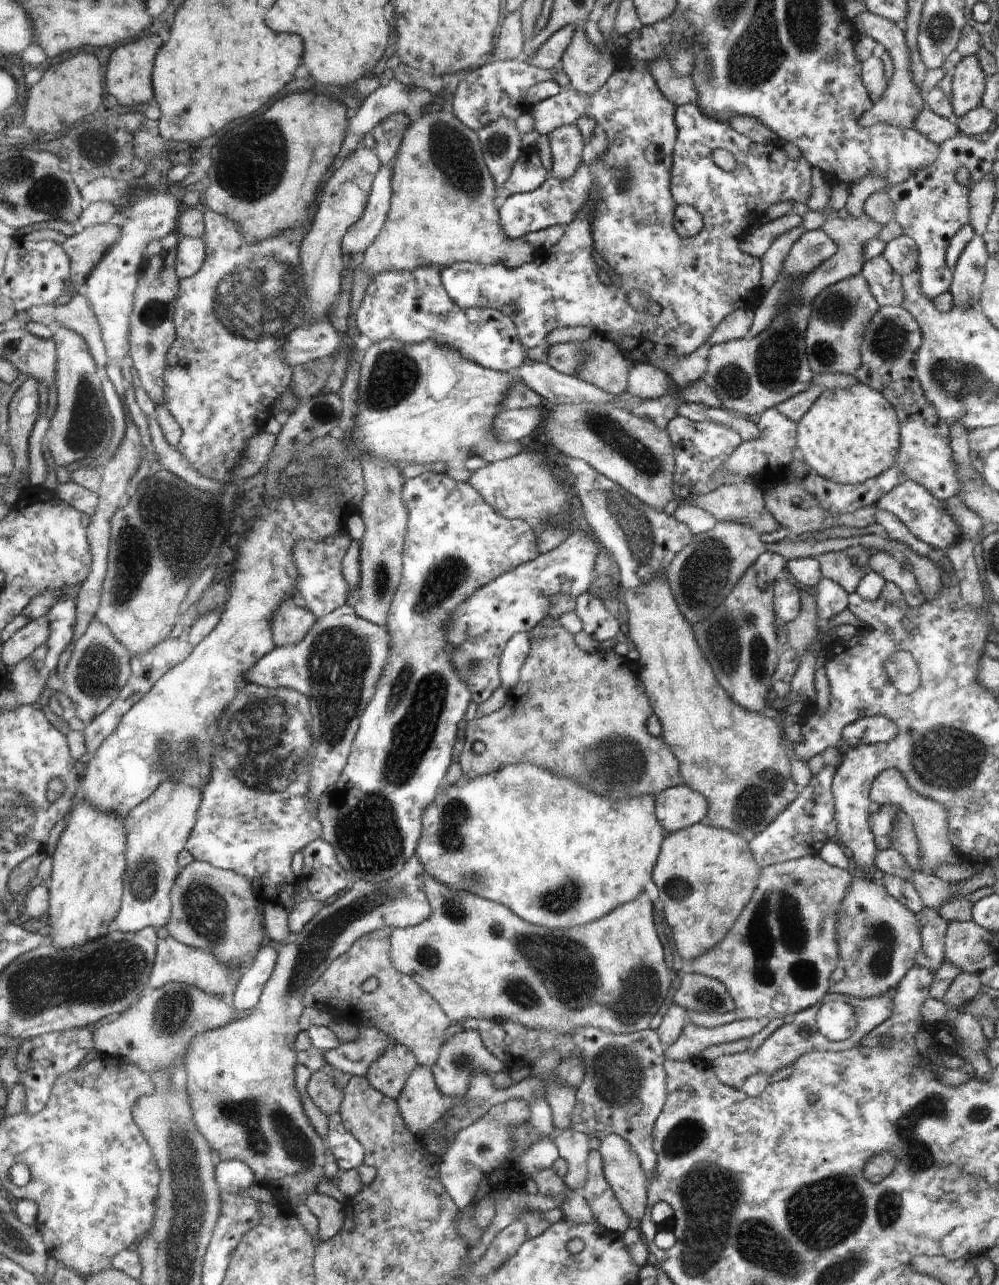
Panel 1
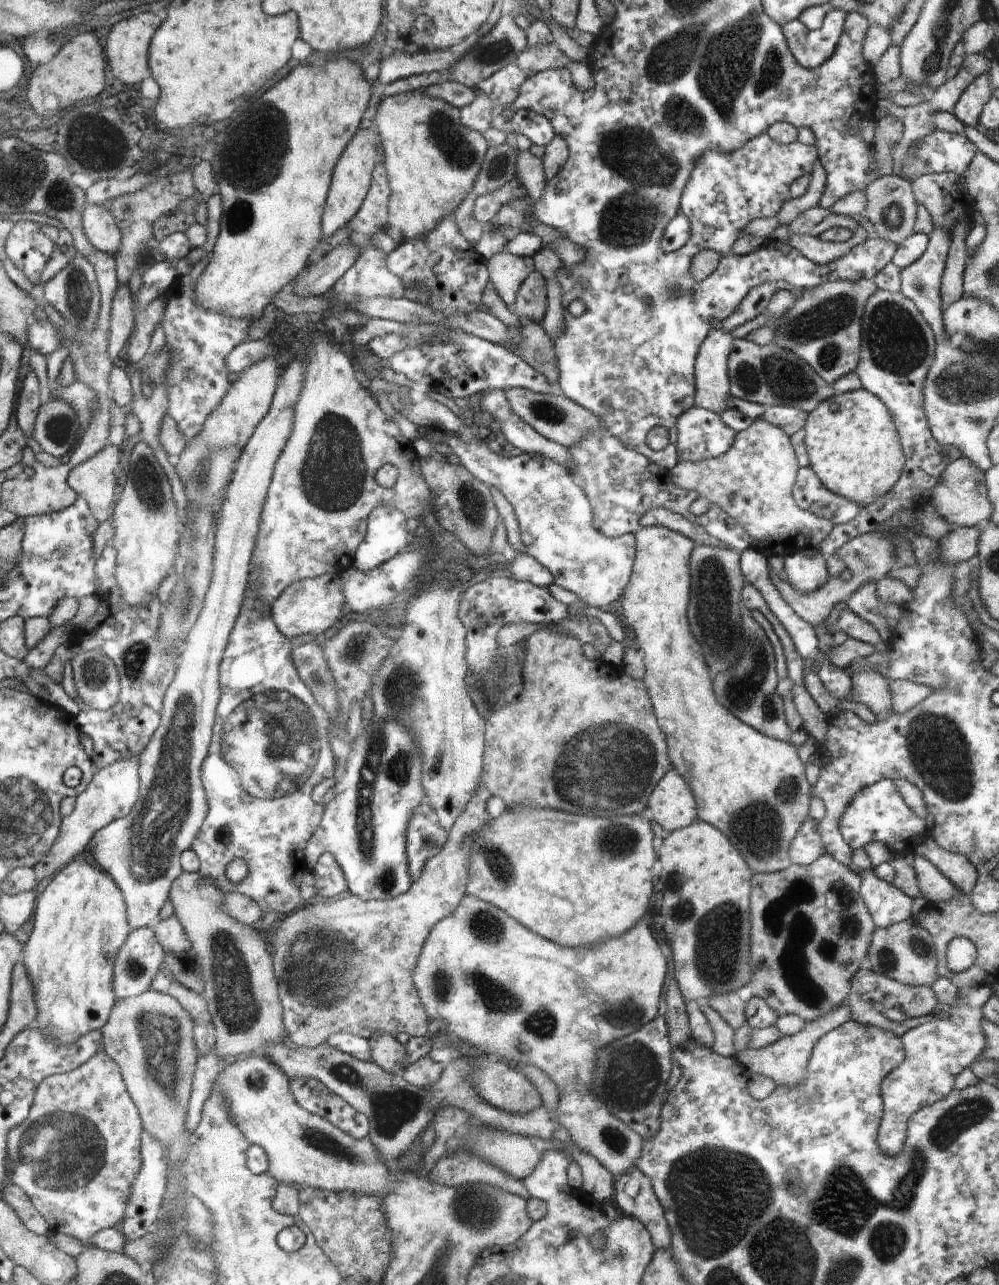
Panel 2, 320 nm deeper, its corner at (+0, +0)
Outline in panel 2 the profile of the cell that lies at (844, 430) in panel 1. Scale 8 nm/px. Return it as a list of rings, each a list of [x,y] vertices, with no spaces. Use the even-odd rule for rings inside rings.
[[[866,389],[834,394],[807,414],[803,429],[808,466],[830,492],[863,508],[898,482],[905,465],[899,432],[886,405]]]

